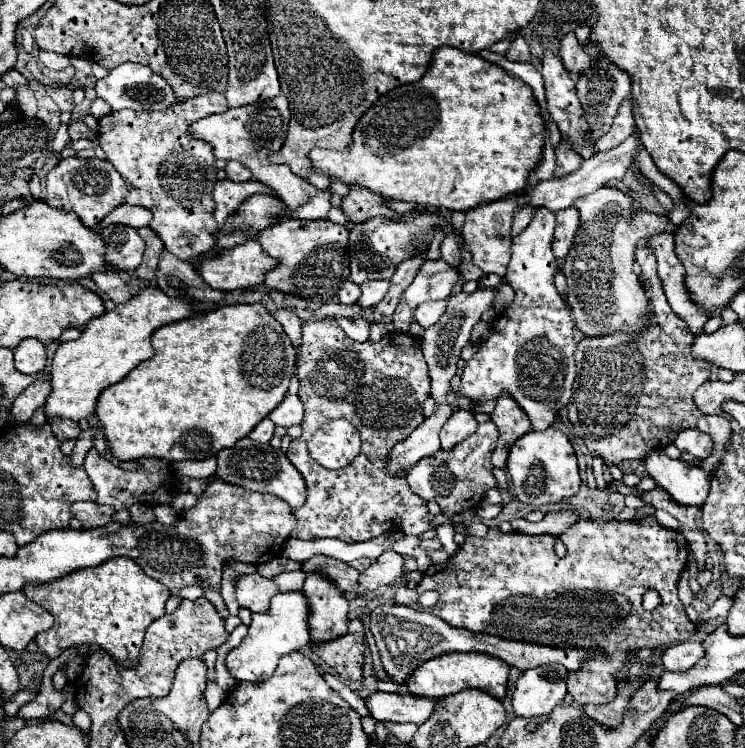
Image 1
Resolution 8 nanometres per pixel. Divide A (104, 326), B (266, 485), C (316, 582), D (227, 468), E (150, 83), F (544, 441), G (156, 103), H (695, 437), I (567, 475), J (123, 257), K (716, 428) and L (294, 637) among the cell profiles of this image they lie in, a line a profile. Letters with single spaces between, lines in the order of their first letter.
A
B D
C
E G
F I
H
J
K
L

